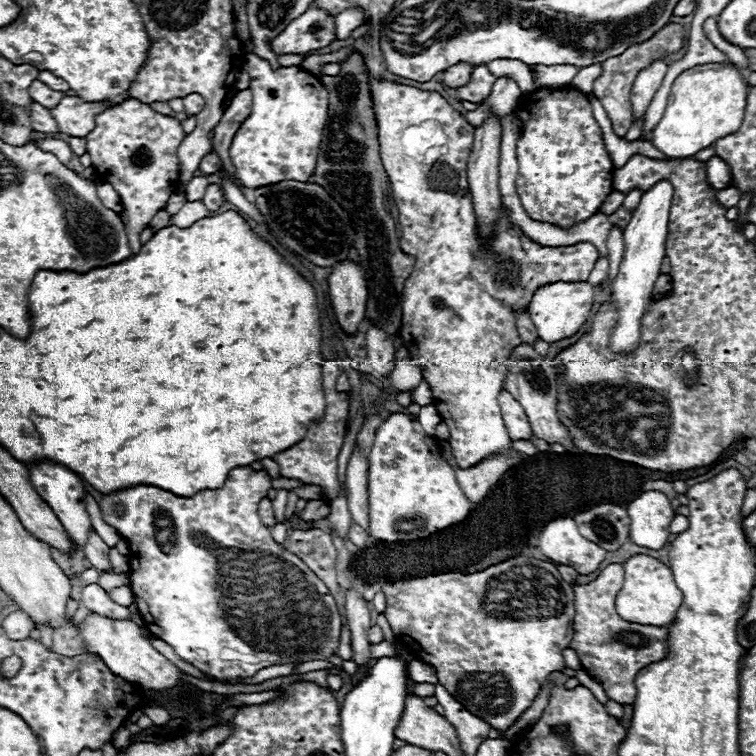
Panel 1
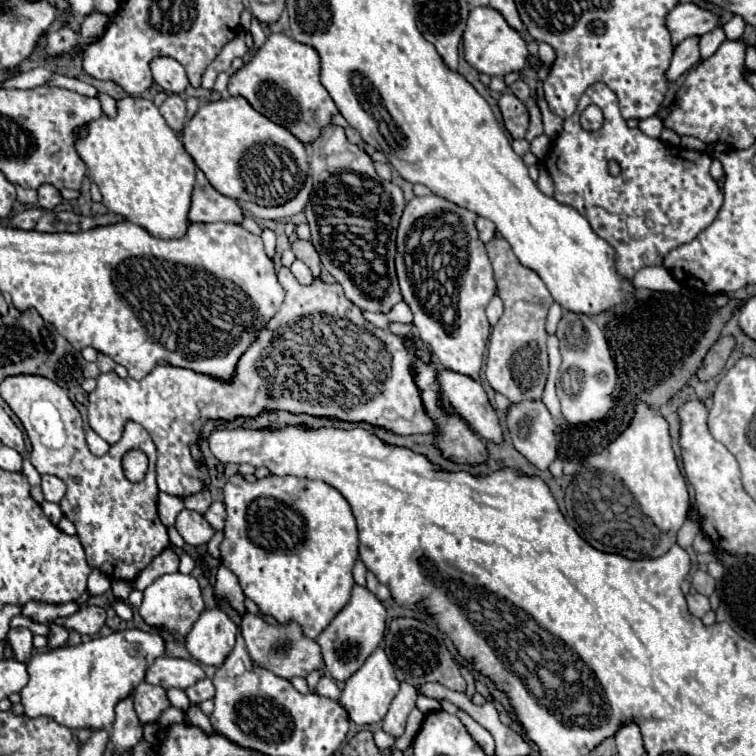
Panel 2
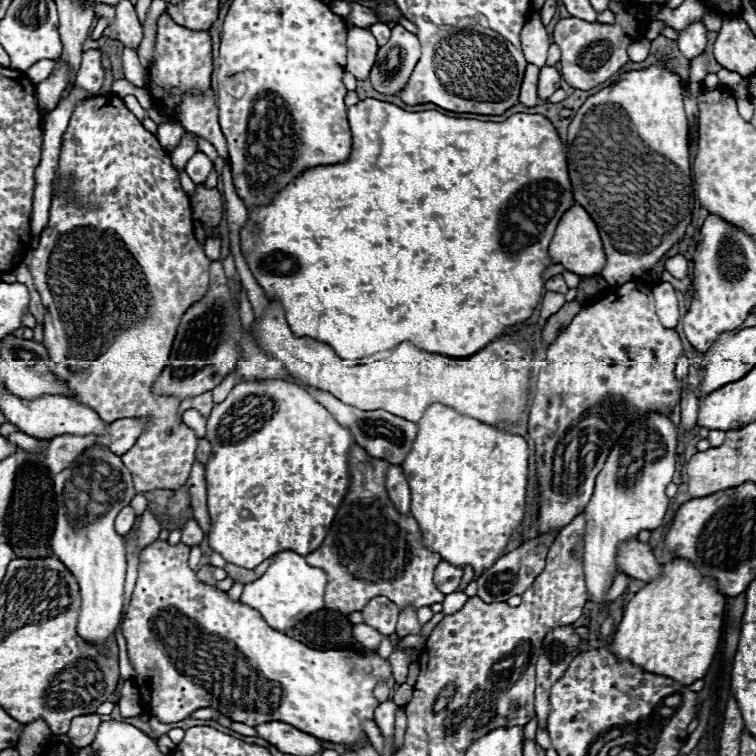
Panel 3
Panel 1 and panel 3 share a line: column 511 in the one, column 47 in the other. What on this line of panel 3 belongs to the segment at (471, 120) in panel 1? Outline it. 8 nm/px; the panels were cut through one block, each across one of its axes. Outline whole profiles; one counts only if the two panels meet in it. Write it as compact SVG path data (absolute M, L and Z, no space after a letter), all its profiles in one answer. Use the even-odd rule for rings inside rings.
M56 64L54 72L50 76L52 76L52 82L48 82L48 78L46 78L44 82L36 84L36 100L38 100L40 114L48 114L58 106L58 100L68 82L68 68L62 64Z

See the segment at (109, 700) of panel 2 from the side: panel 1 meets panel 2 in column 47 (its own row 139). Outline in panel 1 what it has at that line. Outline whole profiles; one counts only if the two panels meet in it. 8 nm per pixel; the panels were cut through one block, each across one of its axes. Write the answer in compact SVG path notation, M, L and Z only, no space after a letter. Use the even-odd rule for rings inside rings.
M698 64L684 70L672 84L668 106L650 132L652 144L670 158L688 158L712 146L718 138L736 132L746 116L748 90L732 64Z

